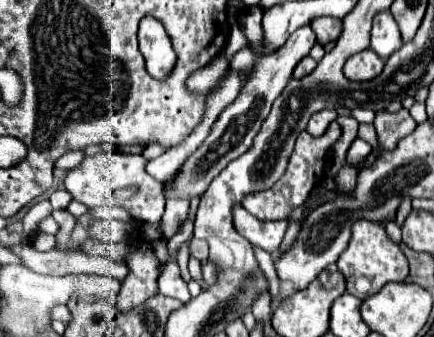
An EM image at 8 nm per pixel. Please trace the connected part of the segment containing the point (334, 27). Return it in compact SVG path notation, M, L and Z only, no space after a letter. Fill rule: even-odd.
M331 16L313 18L311 20L311 28L317 34L317 42L325 46L327 42L339 38L339 34L341 34L341 20L339 18L331 18Z

